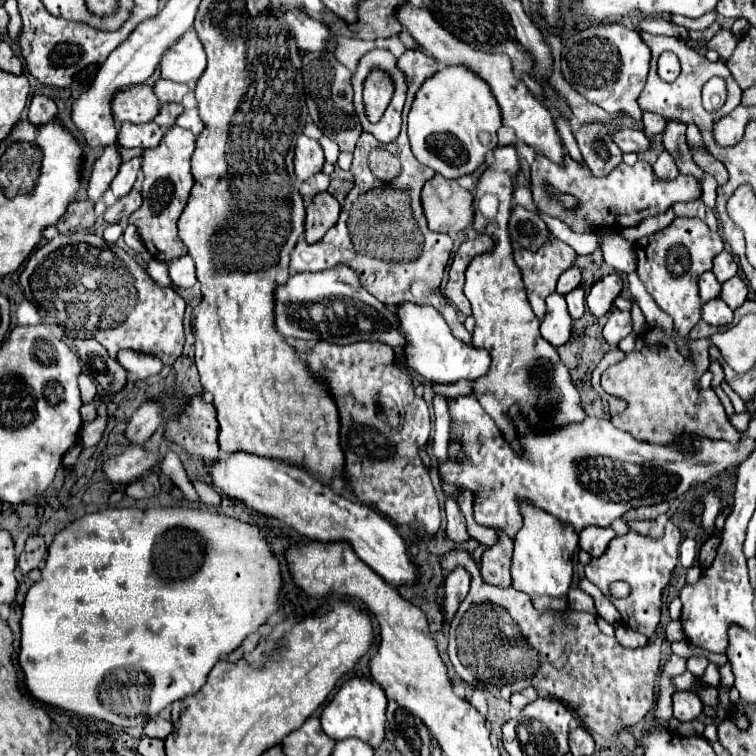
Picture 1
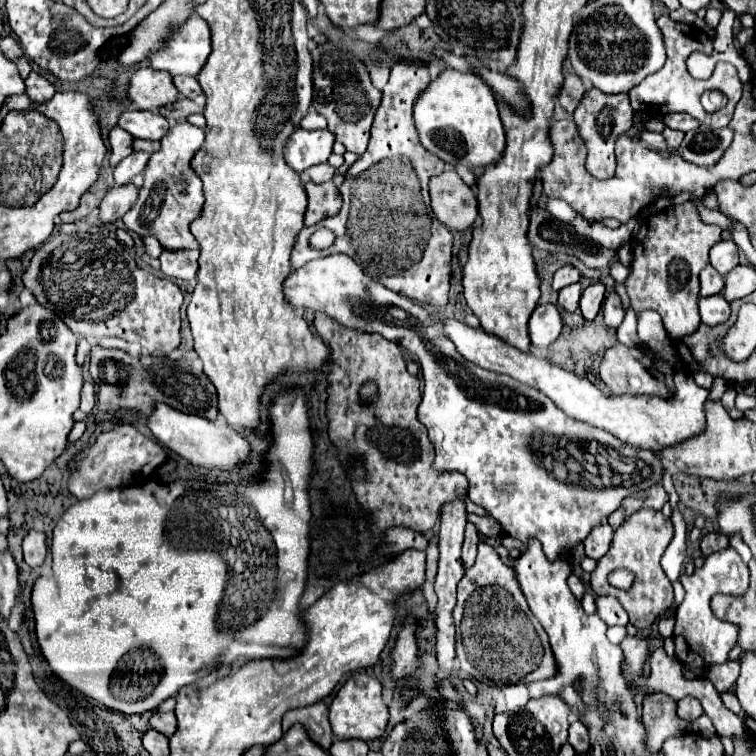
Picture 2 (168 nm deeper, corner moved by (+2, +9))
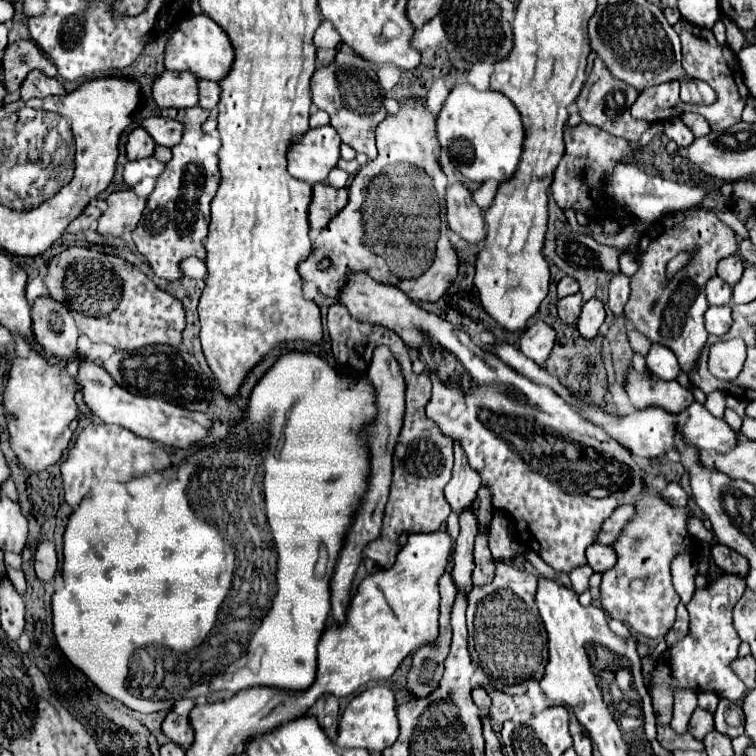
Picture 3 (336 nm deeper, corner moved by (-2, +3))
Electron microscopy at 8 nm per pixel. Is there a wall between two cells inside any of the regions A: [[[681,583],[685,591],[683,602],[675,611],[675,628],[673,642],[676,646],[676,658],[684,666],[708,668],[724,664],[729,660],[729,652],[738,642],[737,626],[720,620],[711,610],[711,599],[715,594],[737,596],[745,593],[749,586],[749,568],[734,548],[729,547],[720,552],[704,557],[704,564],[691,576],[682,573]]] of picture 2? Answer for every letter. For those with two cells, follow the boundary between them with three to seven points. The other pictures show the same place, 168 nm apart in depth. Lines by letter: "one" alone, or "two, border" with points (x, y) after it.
A: one

